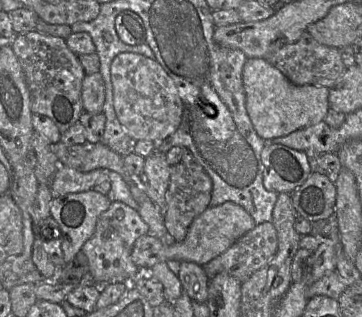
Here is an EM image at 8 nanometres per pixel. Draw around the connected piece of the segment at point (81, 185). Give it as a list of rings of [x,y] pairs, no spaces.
[[[59,165],[59,169],[49,185],[50,191],[54,198],[93,190],[97,183],[109,180],[109,171],[109,169],[99,168],[83,173],[76,168]]]

